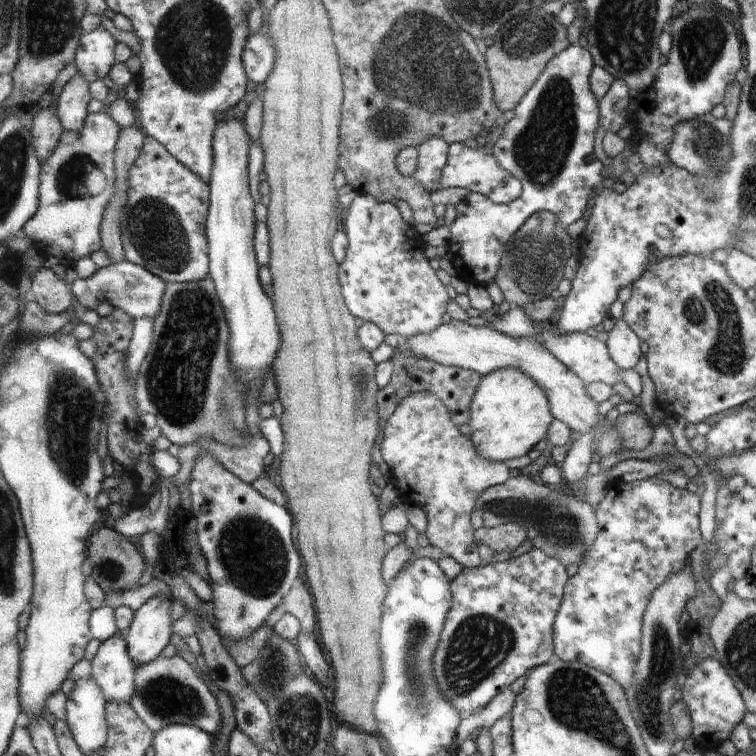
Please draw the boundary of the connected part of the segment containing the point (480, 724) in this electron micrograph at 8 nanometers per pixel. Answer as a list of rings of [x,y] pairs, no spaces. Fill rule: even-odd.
[[[509,687],[503,693],[499,693],[490,705],[484,706],[484,710],[480,710],[480,714],[472,714],[468,718],[462,718],[458,728],[456,728],[458,748],[461,748],[461,744],[469,738],[468,736],[472,735],[472,732],[490,728],[494,722],[498,722],[506,716],[511,716],[516,696],[518,694],[514,693],[512,688]]]

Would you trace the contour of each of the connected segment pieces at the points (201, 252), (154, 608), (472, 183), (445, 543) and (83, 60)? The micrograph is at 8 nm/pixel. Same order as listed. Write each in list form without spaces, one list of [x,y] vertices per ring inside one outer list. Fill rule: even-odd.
[[[145,135],[136,164],[130,170],[122,218],[127,259],[167,283],[204,280],[210,273],[206,222],[210,214],[210,184],[188,170],[166,147]]]
[[[154,596],[135,610],[135,621],[127,636],[130,654],[137,667],[155,661],[169,644],[173,630],[171,608],[170,601]]]
[[[461,142],[452,143],[447,159],[447,165],[443,168],[443,180],[440,181],[442,188],[460,186],[471,192],[483,194],[496,204],[508,204],[508,202],[515,201],[522,193],[522,183],[519,179],[504,170],[494,155],[488,154],[484,149],[468,148]]]
[[[432,392],[408,394],[398,402],[392,416],[382,422],[380,452],[388,464],[390,482],[403,503],[420,506],[426,514],[425,534],[430,544],[454,558],[463,568],[476,568],[481,566],[481,562],[478,560],[478,548],[472,540],[472,508],[494,484],[506,482],[510,478],[510,470],[504,462],[492,462],[490,458],[484,458],[472,438],[463,435],[456,426],[451,411]]]
[[[106,28],[86,33],[77,53],[77,70],[88,82],[104,80],[111,76],[117,63],[116,49],[119,42]]]

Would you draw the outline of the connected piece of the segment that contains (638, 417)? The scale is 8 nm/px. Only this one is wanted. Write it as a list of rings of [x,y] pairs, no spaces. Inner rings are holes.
[[[639,412],[619,414],[615,426],[624,436],[628,449],[643,450],[652,442],[653,427]]]

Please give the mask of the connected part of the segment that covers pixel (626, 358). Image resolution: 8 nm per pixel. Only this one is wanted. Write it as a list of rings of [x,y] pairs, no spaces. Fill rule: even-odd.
[[[616,319],[614,327],[608,332],[605,341],[611,358],[624,370],[634,370],[640,361],[642,351],[641,339],[623,319]]]

